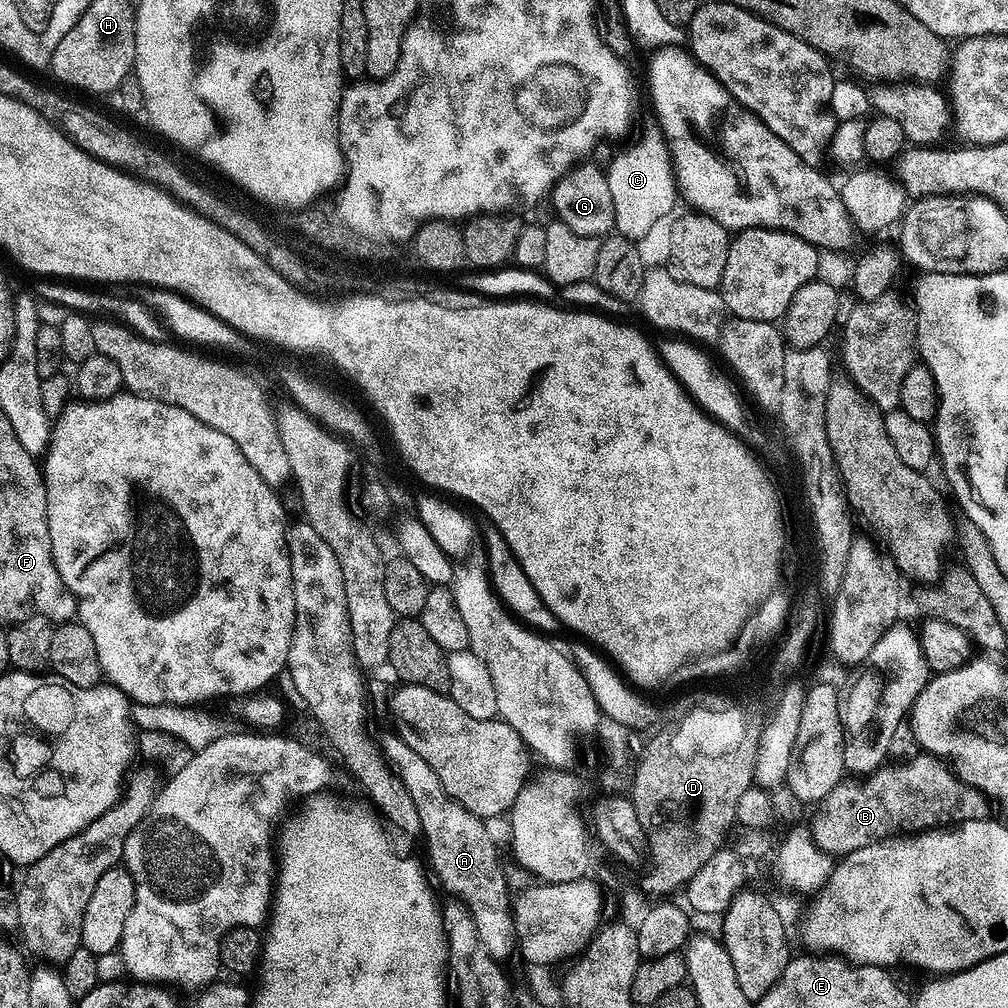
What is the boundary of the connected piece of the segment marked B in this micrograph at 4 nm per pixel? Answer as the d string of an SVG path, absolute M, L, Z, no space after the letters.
M917 754L912 760L892 762L887 766L881 766L863 782L856 783L860 785L848 783L841 783L835 795L830 795L823 800L817 807L820 809L817 810L816 817L810 822L812 837L816 845L829 854L837 854L836 852L849 854L879 840L887 841L891 836L926 832L971 820L987 820L990 816L989 801L976 788L962 783L956 773L942 760L927 754Z

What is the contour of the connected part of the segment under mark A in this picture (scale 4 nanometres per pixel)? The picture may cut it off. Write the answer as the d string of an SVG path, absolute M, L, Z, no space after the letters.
M388 730L384 737L379 737L378 748L388 767L400 777L410 798L414 798L414 806L418 806L422 840L428 843L428 860L441 886L469 908L477 923L480 938L493 958L499 962L506 961L511 952L517 951L518 945L512 921L510 892L508 896L508 876L504 873L504 864L496 849L496 840L484 825L487 823L446 794L438 774L430 770L430 762L426 762L426 758L420 757L415 750L410 750L410 746L406 746L406 742L402 742L395 731Z

